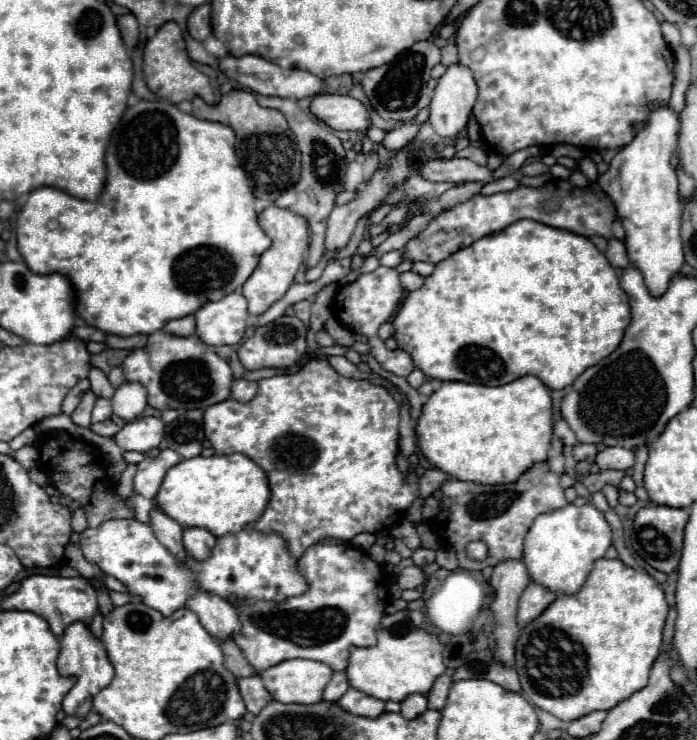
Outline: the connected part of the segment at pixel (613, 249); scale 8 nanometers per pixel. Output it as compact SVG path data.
M610 239L608 241L606 257L610 259L610 263L614 267L620 267L620 269L630 267L630 261L628 261L628 255L626 255L626 247L624 247L624 243L620 239Z

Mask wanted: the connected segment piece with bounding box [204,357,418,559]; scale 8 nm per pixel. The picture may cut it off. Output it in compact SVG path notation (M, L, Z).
M326 357L310 359L298 373L274 375L270 379L260 379L256 397L248 403L238 403L234 399L226 399L226 401L216 403L216 405L212 405L204 411L204 433L206 433L206 439L210 441L216 455L242 453L242 455L250 457L252 461L256 461L266 471L266 477L268 477L268 483L270 483L270 501L268 501L266 511L262 513L262 517L252 525L252 529L258 531L258 533L278 533L278 535L282 535L286 539L288 551L292 553L294 559L300 559L304 555L304 551L322 537L336 537L336 539L350 541L352 537L356 537L358 533L364 533L364 531L366 533L384 531L384 529L392 527L392 523L396 523L398 519L404 517L406 509L418 497L418 485L416 485L416 475L414 473L410 473L404 479L402 473L396 467L398 423L400 423L400 403L392 397L392 393L386 387L374 387L374 383L368 381L368 379L342 377L332 369L332 365L328 363Z

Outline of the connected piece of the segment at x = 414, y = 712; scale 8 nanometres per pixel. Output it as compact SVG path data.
M408 695L404 701L402 701L402 715L406 719L416 719L420 713L424 713L428 709L428 699L424 695Z

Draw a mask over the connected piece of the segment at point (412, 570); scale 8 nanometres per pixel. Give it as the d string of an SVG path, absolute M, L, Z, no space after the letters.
M412 565L412 567L406 567L400 571L400 575L396 577L396 585L404 591L404 589L416 589L424 583L424 573L420 567Z

